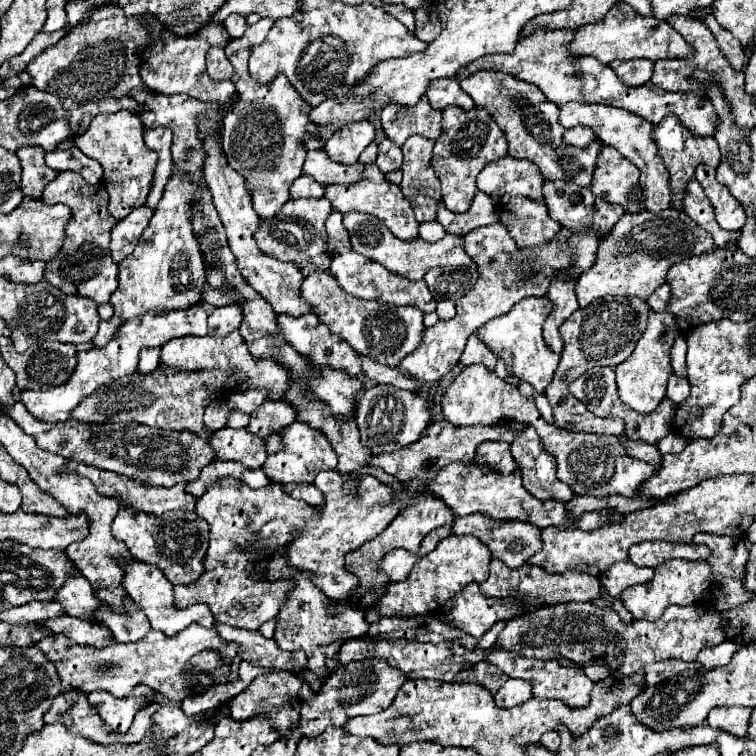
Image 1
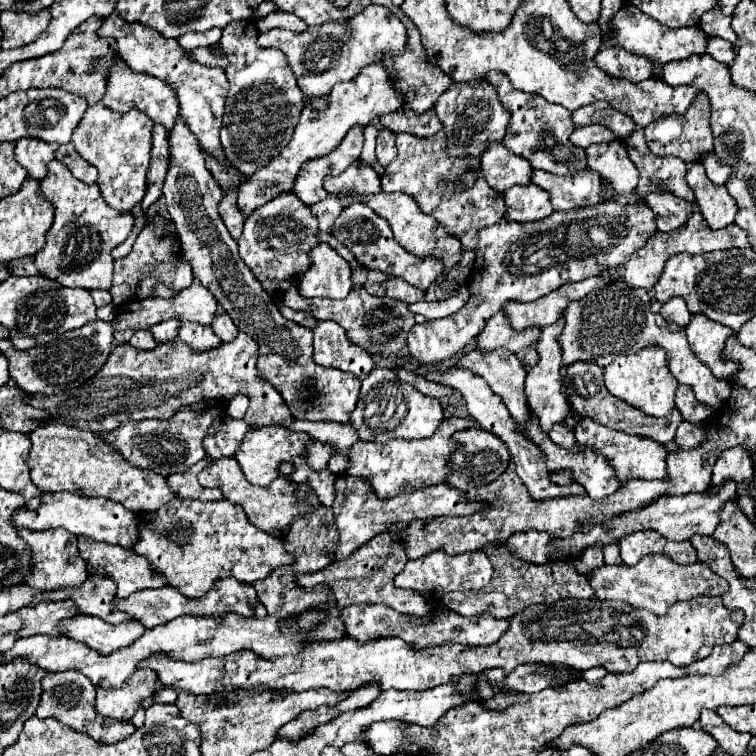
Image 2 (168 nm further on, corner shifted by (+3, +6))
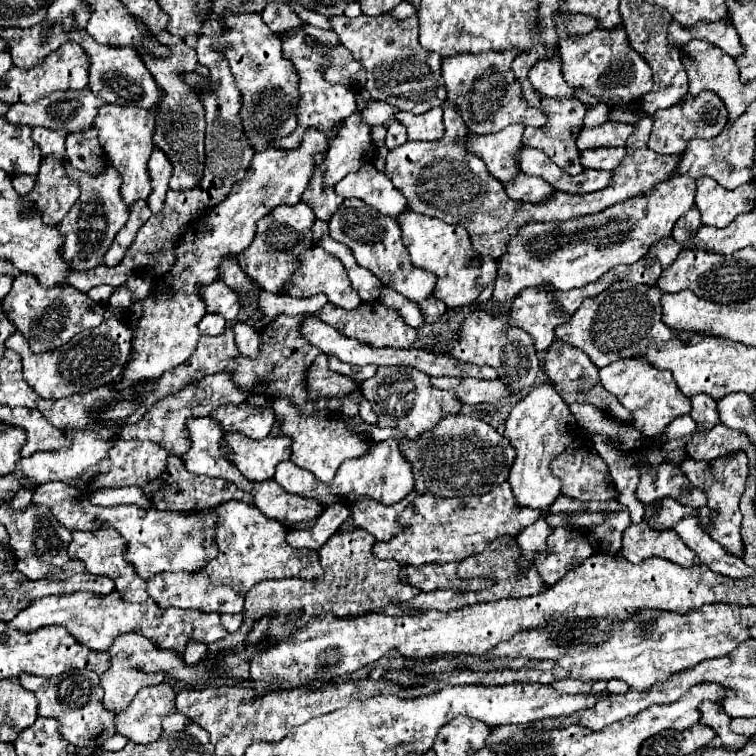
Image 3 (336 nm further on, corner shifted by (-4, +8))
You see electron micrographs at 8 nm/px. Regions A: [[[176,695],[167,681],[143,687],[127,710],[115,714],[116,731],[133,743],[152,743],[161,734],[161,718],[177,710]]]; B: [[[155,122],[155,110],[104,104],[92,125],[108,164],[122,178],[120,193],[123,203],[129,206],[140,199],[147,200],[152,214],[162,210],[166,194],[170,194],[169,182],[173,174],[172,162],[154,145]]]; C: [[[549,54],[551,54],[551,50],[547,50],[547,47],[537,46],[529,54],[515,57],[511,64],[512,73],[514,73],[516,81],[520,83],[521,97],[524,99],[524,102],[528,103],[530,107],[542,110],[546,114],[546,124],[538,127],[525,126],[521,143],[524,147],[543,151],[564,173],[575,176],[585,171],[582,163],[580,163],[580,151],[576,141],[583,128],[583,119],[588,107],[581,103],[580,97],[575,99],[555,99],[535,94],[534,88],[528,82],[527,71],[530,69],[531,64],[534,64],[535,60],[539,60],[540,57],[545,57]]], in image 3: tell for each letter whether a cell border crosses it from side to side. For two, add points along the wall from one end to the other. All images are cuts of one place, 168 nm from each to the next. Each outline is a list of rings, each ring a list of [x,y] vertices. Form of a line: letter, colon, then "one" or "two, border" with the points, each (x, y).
A: one
B: two, border (155, 146), (147, 160), (147, 171), (151, 184), (147, 200)
C: one

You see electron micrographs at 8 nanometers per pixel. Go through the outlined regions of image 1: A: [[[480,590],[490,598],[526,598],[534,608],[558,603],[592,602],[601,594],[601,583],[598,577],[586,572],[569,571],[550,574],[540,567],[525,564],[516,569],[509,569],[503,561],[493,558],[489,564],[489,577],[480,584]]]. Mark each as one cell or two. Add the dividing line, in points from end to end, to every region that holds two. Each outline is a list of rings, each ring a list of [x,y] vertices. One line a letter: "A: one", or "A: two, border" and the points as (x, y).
A: one

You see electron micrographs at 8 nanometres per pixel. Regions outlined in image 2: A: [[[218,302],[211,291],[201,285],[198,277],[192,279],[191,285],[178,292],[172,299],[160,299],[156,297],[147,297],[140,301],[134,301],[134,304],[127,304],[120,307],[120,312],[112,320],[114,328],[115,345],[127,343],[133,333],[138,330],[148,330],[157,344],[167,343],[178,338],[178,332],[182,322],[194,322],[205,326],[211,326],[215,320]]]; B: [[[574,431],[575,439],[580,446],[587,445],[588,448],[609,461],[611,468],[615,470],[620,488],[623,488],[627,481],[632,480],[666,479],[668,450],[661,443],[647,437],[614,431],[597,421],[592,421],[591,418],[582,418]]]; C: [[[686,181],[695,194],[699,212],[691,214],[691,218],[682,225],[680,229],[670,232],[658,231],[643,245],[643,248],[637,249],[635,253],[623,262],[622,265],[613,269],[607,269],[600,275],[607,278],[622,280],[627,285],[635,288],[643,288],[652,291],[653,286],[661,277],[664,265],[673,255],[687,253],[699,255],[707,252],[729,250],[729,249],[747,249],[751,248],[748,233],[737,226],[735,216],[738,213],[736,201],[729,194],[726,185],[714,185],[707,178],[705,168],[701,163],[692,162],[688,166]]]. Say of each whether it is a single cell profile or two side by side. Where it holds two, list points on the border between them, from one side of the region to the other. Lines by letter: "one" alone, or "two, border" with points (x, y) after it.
A: two, border (181, 322), (173, 317), (158, 322), (147, 329)
B: one
C: two, border (699, 211), (704, 223), (709, 228), (723, 228), (733, 222)

